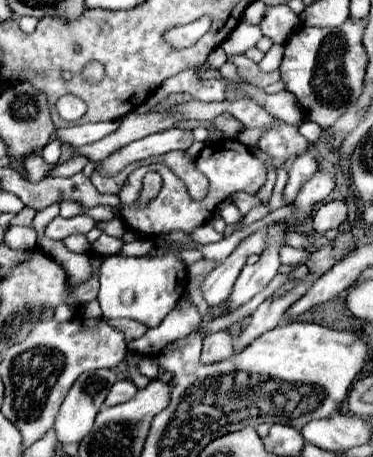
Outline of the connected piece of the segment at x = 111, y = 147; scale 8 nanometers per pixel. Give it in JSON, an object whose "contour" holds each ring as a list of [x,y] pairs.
{"contour":[[[132,111],[124,119],[120,119],[120,127],[114,133],[106,135],[104,139],[100,139],[96,143],[82,145],[82,147],[62,145],[60,163],[70,159],[74,153],[82,153],[90,161],[104,159],[104,155],[110,155],[112,151],[118,151],[120,147],[124,147],[136,139],[142,139],[150,133],[158,133],[158,131],[164,131],[170,127],[176,127],[176,119],[172,119],[172,115],[168,115],[168,113],[152,113],[152,111],[136,113],[136,111]]]}

